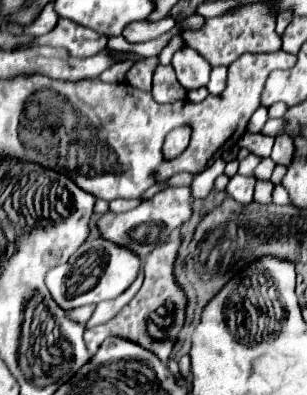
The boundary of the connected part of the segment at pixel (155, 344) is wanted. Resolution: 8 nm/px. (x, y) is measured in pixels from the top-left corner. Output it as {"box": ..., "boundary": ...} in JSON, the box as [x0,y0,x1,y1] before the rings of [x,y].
{"box":[84,238,186,362],"boundary":[[[172,238],[168,244],[154,248],[146,260],[144,260],[144,284],[138,290],[138,294],[132,298],[130,304],[126,304],[116,318],[88,328],[84,332],[84,342],[90,354],[96,354],[98,346],[108,338],[108,336],[120,336],[126,340],[132,340],[136,344],[140,344],[142,348],[154,352],[162,362],[168,362],[176,334],[180,332],[180,328],[184,326],[184,310],[186,310],[186,296],[184,292],[176,286],[174,276],[172,276],[172,268],[174,268],[174,260],[176,260],[176,252],[180,246],[180,238]]]}

